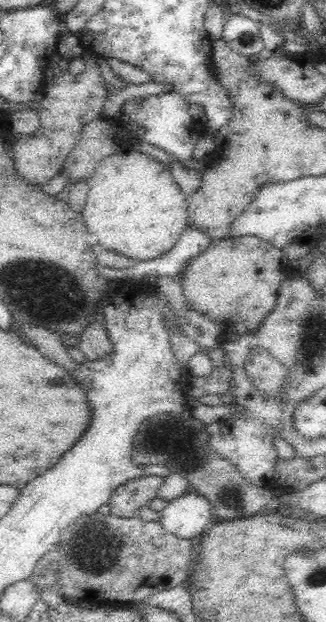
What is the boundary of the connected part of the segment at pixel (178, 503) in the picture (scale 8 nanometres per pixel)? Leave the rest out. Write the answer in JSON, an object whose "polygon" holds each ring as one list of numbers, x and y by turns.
{"polygon":[[193,489,169,500,160,513,163,529,181,539,202,535,213,523,210,501]]}

